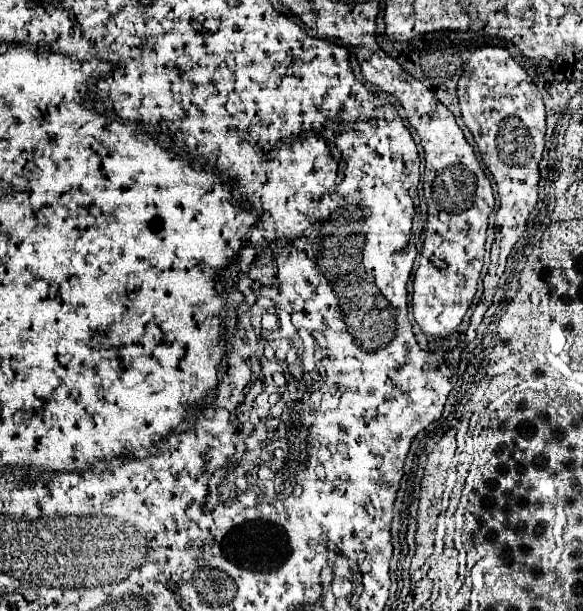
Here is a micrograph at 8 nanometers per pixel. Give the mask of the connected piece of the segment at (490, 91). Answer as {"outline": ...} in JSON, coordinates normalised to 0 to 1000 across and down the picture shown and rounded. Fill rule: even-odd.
{"outline":[[[820,77],[799,110],[806,113],[796,116],[786,133],[792,195],[813,221],[830,270],[847,290],[840,293],[847,316],[847,345],[837,355],[827,444],[820,453],[820,465],[823,460],[839,458],[844,488],[864,447],[870,421],[892,381],[899,378],[906,349],[923,329],[923,267],[933,247],[937,185],[923,142],[864,77]]]}

